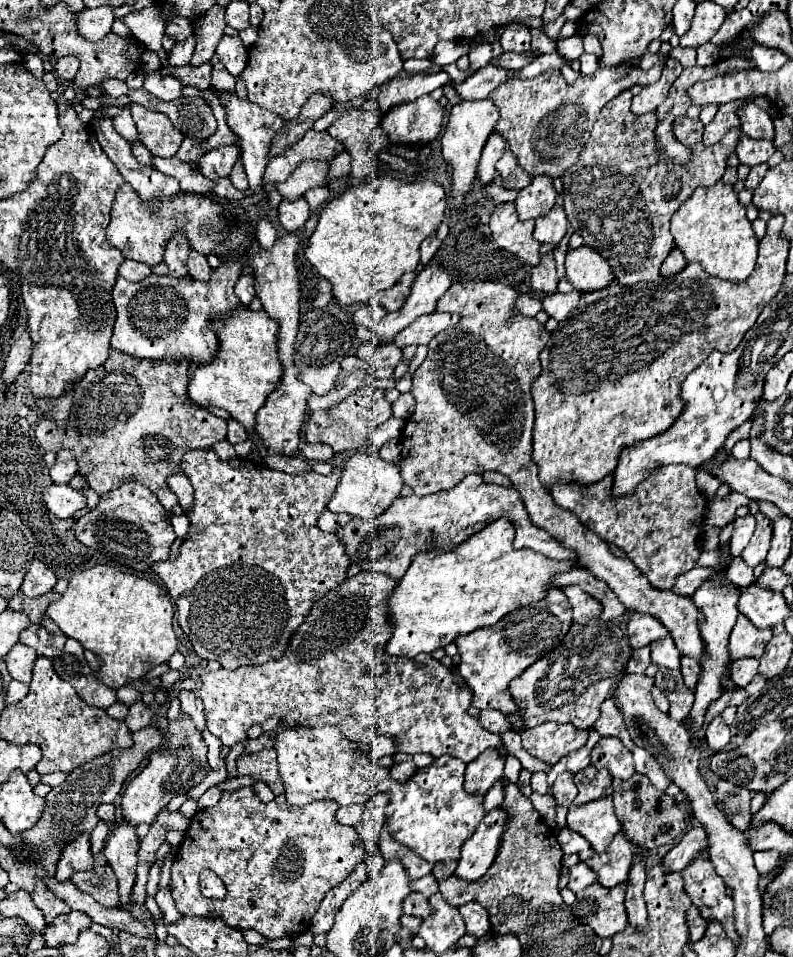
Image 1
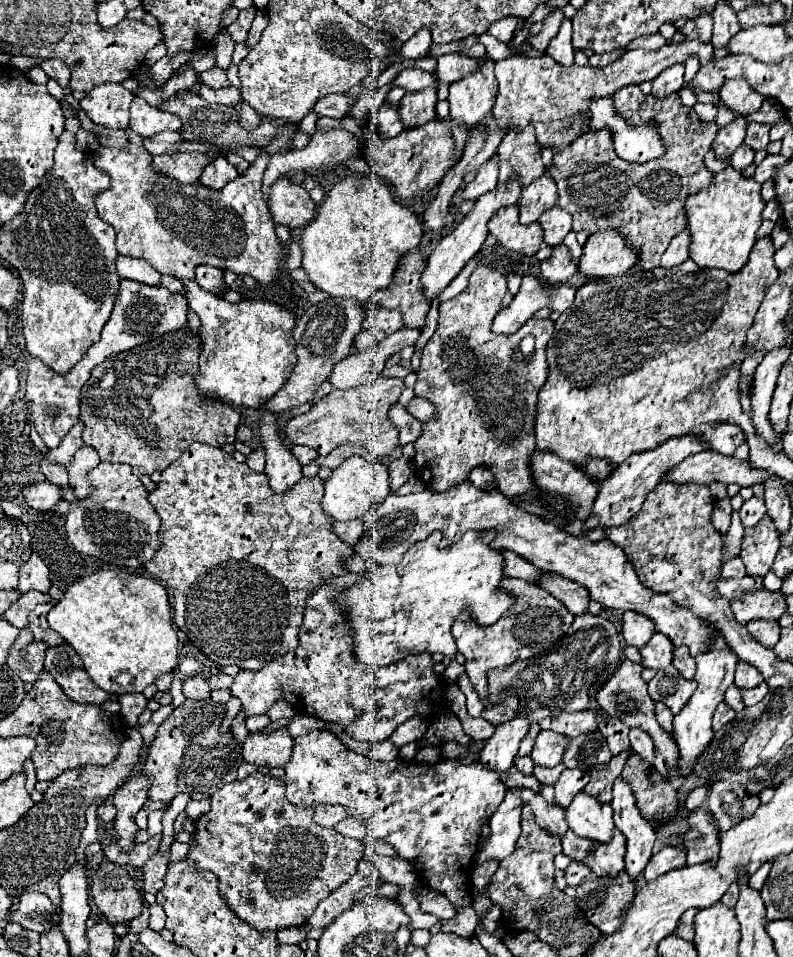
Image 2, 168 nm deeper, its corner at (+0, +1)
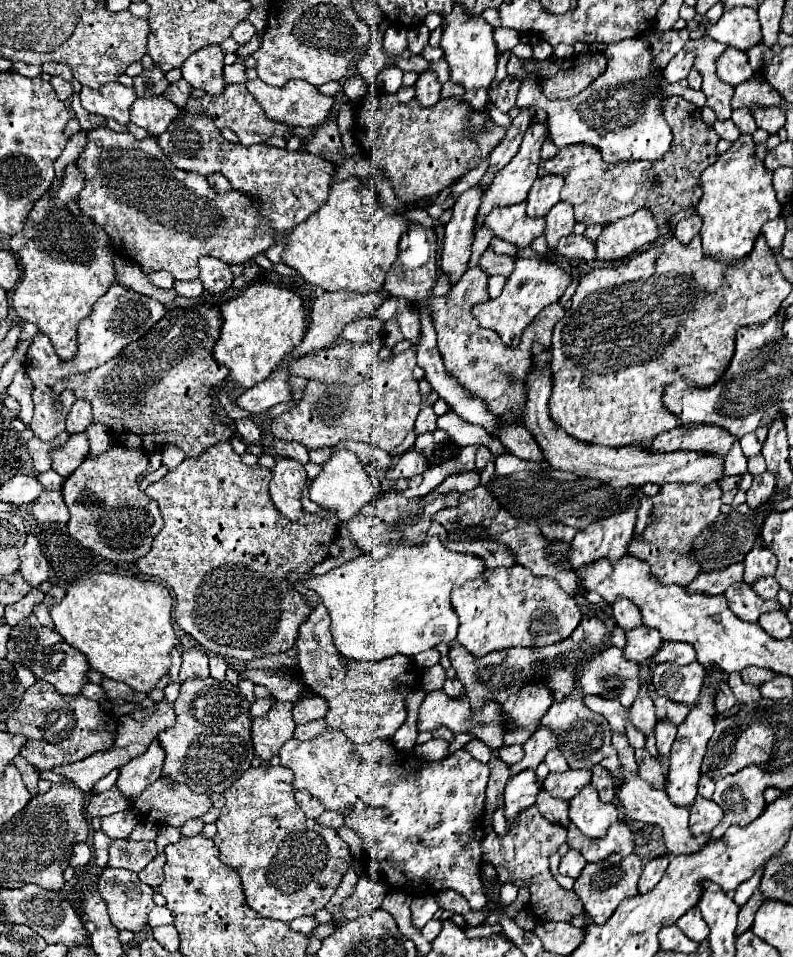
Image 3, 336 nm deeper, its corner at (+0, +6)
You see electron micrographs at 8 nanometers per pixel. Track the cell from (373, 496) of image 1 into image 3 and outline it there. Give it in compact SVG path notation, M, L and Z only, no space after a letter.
M350 449L336 451L330 457L330 461L322 465L322 473L312 481L310 487L310 499L320 507L334 511L340 521L348 521L350 517L354 517L378 493L380 493L380 483L364 469L360 459Z

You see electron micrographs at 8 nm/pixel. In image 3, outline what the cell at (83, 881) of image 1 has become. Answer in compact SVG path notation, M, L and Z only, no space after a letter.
M106 865L102 869L102 873L98 875L98 893L106 901L110 919L118 929L128 929L132 933L138 933L144 929L144 925L148 923L148 913L154 907L154 901L152 901L154 891L150 885L142 883L134 871L114 869L114 867Z

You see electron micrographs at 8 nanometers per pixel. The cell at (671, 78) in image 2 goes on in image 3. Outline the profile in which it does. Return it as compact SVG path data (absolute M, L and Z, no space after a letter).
M680 51L678 55L672 57L672 61L664 67L664 79L668 83L678 83L682 79L688 77L690 69L692 69L692 61L694 61L694 55L692 53L684 53Z

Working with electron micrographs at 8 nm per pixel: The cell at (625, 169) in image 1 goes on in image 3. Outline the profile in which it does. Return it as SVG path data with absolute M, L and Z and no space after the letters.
M666 97L662 103L662 115L672 127L674 141L672 149L664 159L654 163L648 161L622 161L622 163L604 163L596 147L586 143L576 143L562 147L554 159L542 161L540 175L558 173L566 179L562 189L564 201L574 201L576 221L584 225L608 225L618 217L628 217L640 207L646 207L656 221L666 221L672 213L678 213L678 221L696 211L696 203L702 193L698 193L698 175L702 169L712 165L718 159L716 131L702 121L700 109L686 101L684 97Z

